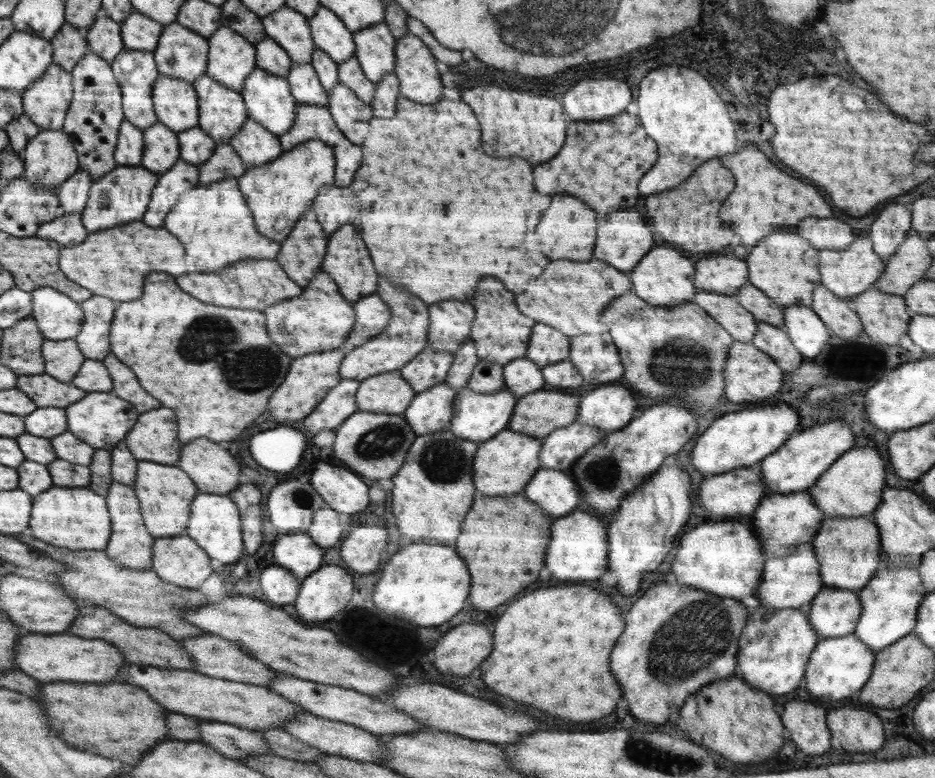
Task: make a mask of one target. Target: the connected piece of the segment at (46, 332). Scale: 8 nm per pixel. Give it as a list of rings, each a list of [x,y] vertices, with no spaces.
[[[52,287],[37,288],[31,292],[33,298],[32,317],[37,320],[37,325],[43,336],[50,340],[75,339],[82,329],[82,320],[85,320],[85,312],[82,304],[75,301],[59,289]]]

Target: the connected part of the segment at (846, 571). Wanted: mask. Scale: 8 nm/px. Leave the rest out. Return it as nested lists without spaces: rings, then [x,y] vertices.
[[[871,517],[824,519],[811,545],[821,564],[820,579],[824,588],[838,588],[858,592],[869,583],[883,565],[878,525]]]

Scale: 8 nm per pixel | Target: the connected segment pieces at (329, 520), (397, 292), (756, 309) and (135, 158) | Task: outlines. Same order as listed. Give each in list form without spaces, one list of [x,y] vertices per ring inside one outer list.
[[[324,508],[313,516],[313,523],[306,533],[319,547],[330,548],[341,541],[342,519],[343,517],[336,510]]]
[[[382,278],[382,288],[376,292],[394,308],[390,326],[387,326],[380,335],[373,336],[362,344],[360,348],[354,348],[346,356],[346,364],[342,364],[342,376],[363,381],[368,376],[381,375],[382,372],[398,371],[408,364],[417,354],[426,348],[426,334],[428,332],[428,306],[416,298],[414,294],[406,292],[404,288],[396,286],[394,282]]]
[[[749,282],[742,285],[734,294],[737,301],[757,318],[758,321],[764,321],[776,328],[784,330],[784,306],[778,304],[776,300],[770,298],[765,292],[758,290]]]
[[[130,121],[123,122],[120,128],[120,138],[117,140],[116,154],[113,156],[114,160],[121,166],[140,167],[144,152],[144,130]]]

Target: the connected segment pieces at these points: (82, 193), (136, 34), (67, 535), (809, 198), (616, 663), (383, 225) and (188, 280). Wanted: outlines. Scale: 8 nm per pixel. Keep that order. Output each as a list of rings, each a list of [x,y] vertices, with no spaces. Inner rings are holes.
[[[79,170],[58,186],[61,207],[66,211],[66,214],[81,213],[84,210],[89,199],[91,183],[91,175],[88,174],[88,171]]]
[[[136,10],[121,22],[121,36],[124,38],[125,49],[128,50],[156,50],[164,31],[160,21]]]
[[[56,487],[33,497],[32,519],[29,529],[34,538],[60,548],[75,551],[105,550],[110,538],[110,513],[106,498],[87,487]]]
[[[746,144],[736,154],[722,156],[720,162],[736,176],[736,188],[722,201],[719,208],[720,220],[728,222],[732,230],[736,230],[736,234],[744,238],[752,238],[756,234],[758,240],[774,232],[778,226],[794,226],[808,216],[832,216],[832,208],[828,204],[824,206],[824,198],[816,192],[816,188],[784,174],[780,168],[770,164],[770,160],[752,144]]]
[[[662,580],[660,584],[650,586],[648,592],[624,616],[626,628],[610,660],[610,668],[622,688],[622,694],[630,702],[632,716],[644,724],[668,724],[670,714],[682,708],[692,692],[734,674],[737,670],[738,642],[751,612],[739,600],[678,584],[678,581]]]
[[[399,97],[396,101],[396,114],[392,118],[380,120],[372,117],[368,121],[370,130],[368,138],[364,140],[362,148],[366,148],[366,164],[362,164],[362,172],[358,172],[358,180],[350,186],[339,187],[338,185],[324,186],[313,204],[313,210],[324,230],[331,235],[345,225],[354,224],[356,228],[362,228],[362,236],[366,236],[366,244],[370,244],[370,252],[374,252],[374,264],[378,264],[378,272],[384,276],[390,276],[390,280],[398,280],[404,288],[410,288],[416,296],[422,296],[426,304],[434,304],[440,300],[462,300],[472,302],[476,284],[484,276],[496,276],[506,284],[508,290],[524,292],[526,282],[530,282],[534,276],[538,276],[538,270],[542,270],[548,264],[548,258],[540,252],[538,242],[534,238],[538,220],[542,212],[546,210],[546,196],[538,194],[532,186],[532,164],[522,158],[490,158],[482,152],[480,144],[480,124],[476,116],[472,114],[470,106],[464,102],[454,102],[442,98],[438,104],[416,104],[410,99]]]
[[[275,259],[268,260],[240,260],[224,268],[220,274],[216,272],[196,272],[178,278],[178,284],[186,288],[198,300],[206,300],[206,304],[216,304],[219,307],[242,308],[242,310],[258,310],[263,312],[273,304],[286,299],[294,299],[304,290],[301,285],[286,274],[281,264]]]

